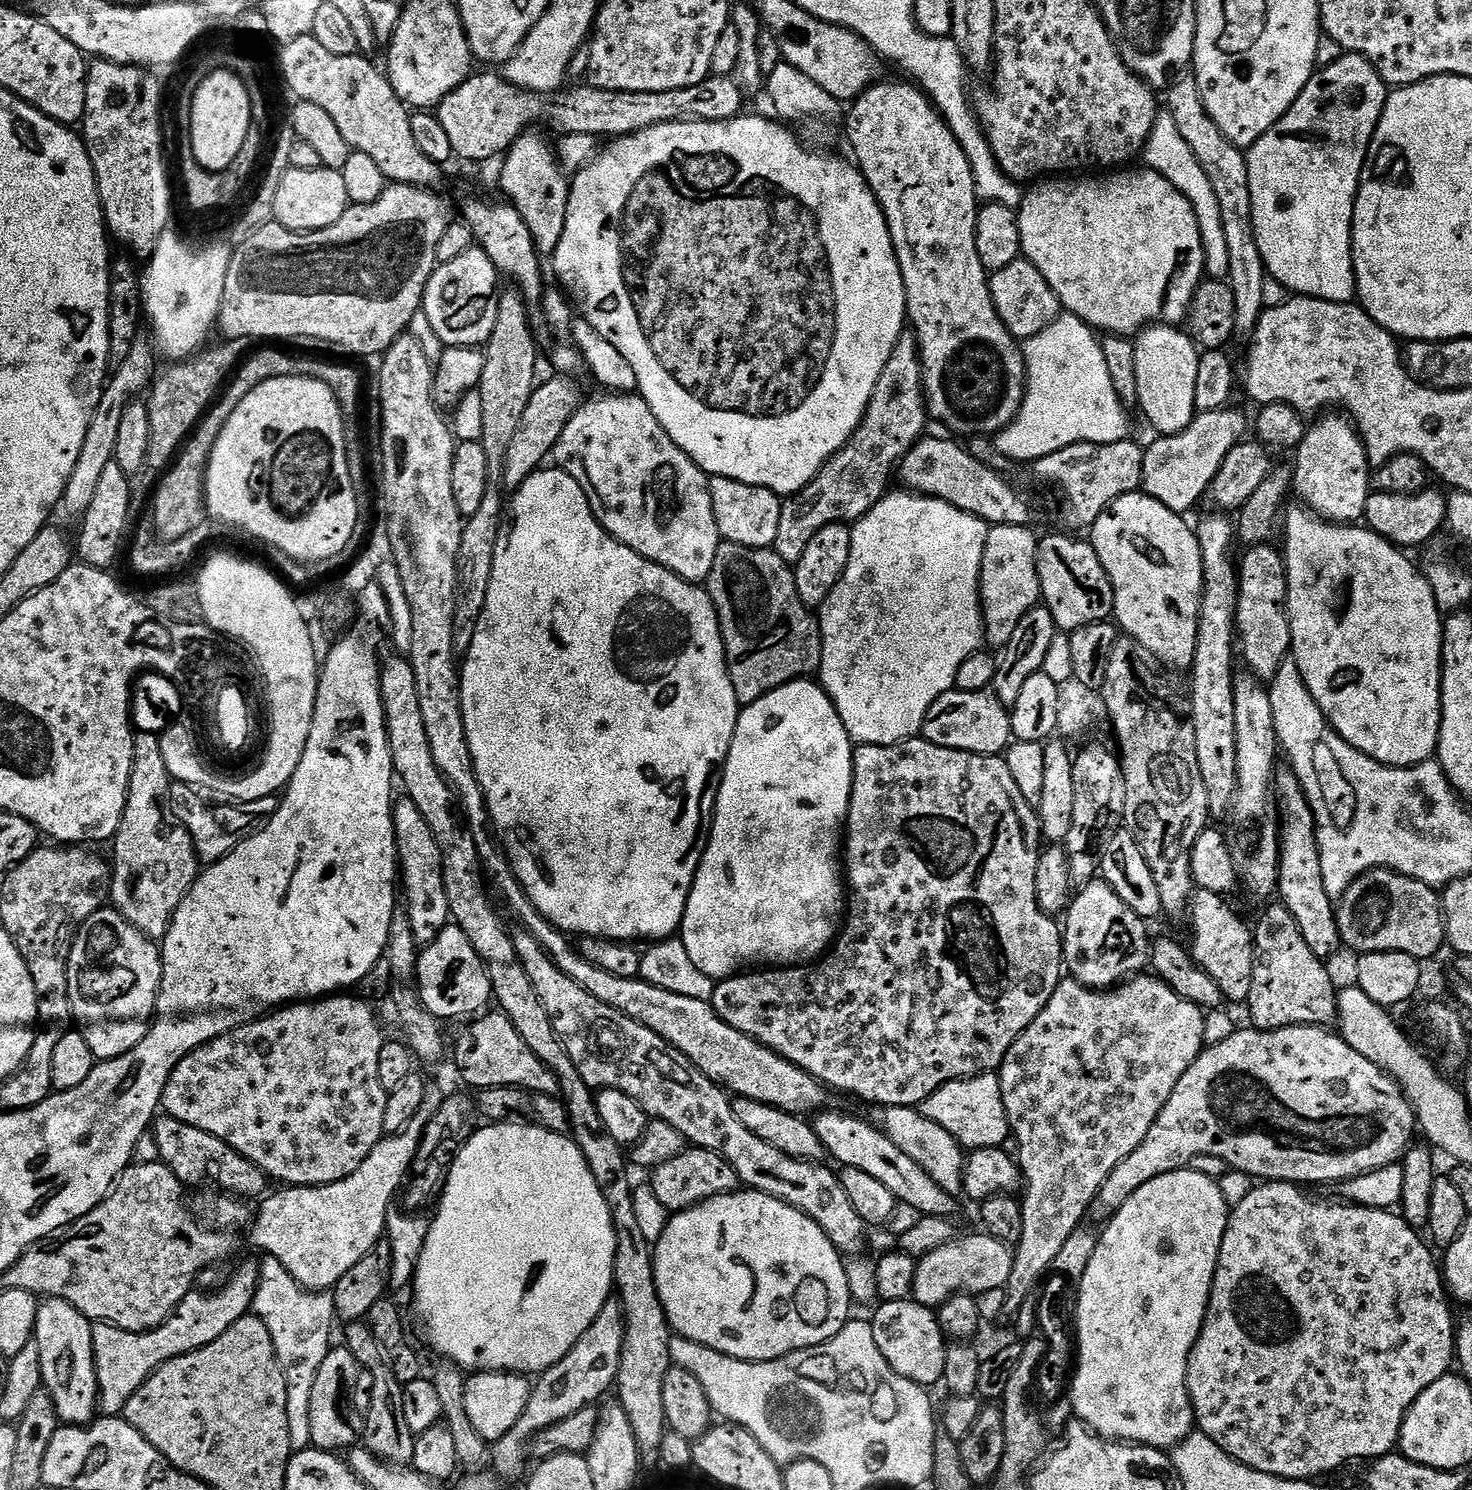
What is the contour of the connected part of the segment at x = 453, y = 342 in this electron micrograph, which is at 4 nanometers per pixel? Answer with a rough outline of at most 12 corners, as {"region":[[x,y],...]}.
{"region":[[474,246],[439,265],[422,311],[449,348],[487,345],[498,273]]}

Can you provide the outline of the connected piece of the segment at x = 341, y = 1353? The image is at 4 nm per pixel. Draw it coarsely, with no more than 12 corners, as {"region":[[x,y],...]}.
{"region":[[348,1348],[326,1354],[310,1399],[311,1443],[340,1454],[361,1443],[348,1397],[362,1375]]}

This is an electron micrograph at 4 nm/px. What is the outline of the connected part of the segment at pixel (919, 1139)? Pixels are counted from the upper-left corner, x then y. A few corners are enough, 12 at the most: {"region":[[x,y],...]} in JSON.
{"region":[[886,1108],[879,1127],[942,1190],[964,1190],[965,1149],[916,1108]]}

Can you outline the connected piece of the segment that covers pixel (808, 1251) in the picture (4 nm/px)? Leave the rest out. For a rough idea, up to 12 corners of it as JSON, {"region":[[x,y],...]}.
{"region":[[737,1190],[652,1250],[673,1333],[750,1362],[833,1340],[845,1257]]}

